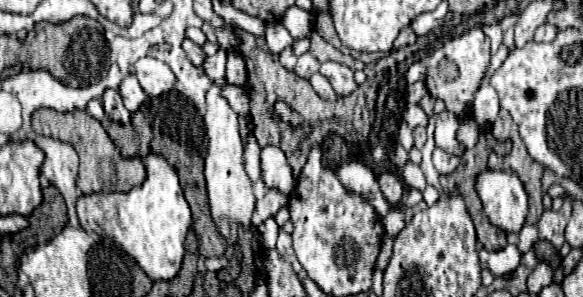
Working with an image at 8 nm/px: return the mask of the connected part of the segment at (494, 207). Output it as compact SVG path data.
M486 169L476 177L476 193L490 223L506 233L518 233L528 213L528 197L514 173Z

